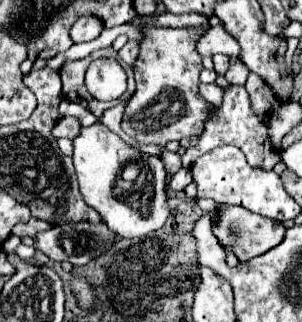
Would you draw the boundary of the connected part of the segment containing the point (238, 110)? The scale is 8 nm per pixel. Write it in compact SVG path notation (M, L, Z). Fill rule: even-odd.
M232 85L228 89L224 89L224 101L222 105L216 109L214 113L214 119L210 119L210 123L206 123L200 139L198 139L198 145L186 149L186 153L182 155L182 165L184 169L190 169L192 163L216 149L216 147L222 147L222 145L236 145L238 149L244 151L246 159L250 165L254 167L260 167L260 169L272 169L278 161L280 161L280 153L272 147L272 141L268 137L268 129L266 129L266 123L260 121L254 113L252 113L252 105L250 105L250 99L248 99L248 93L244 87L238 87L238 85Z

